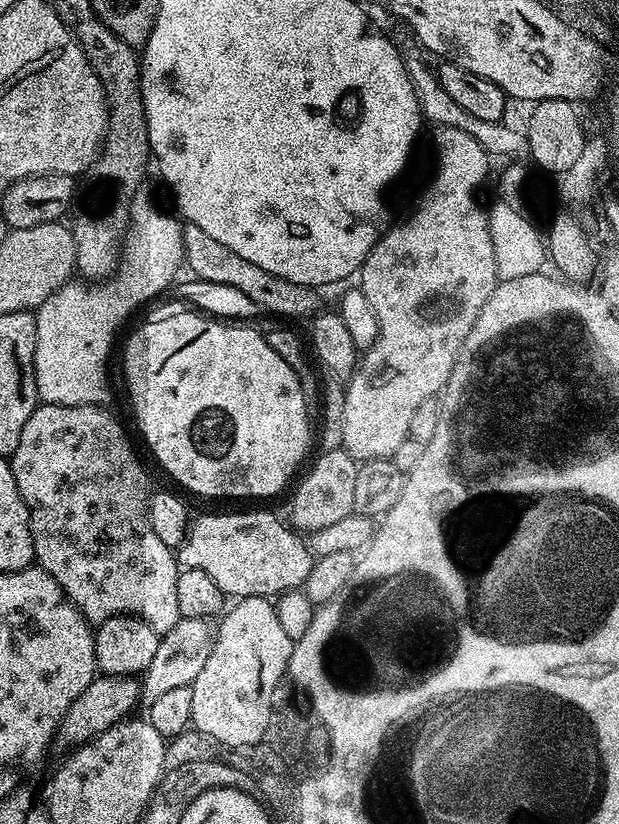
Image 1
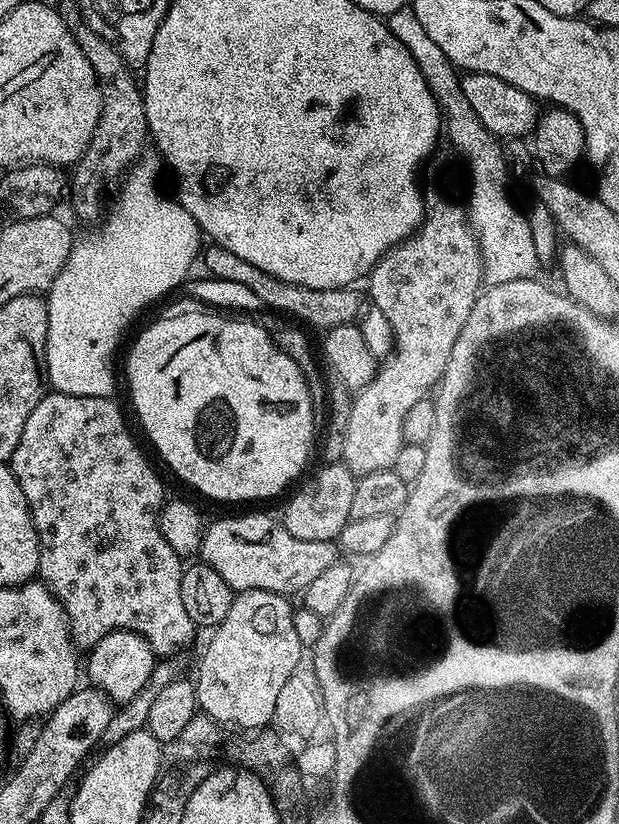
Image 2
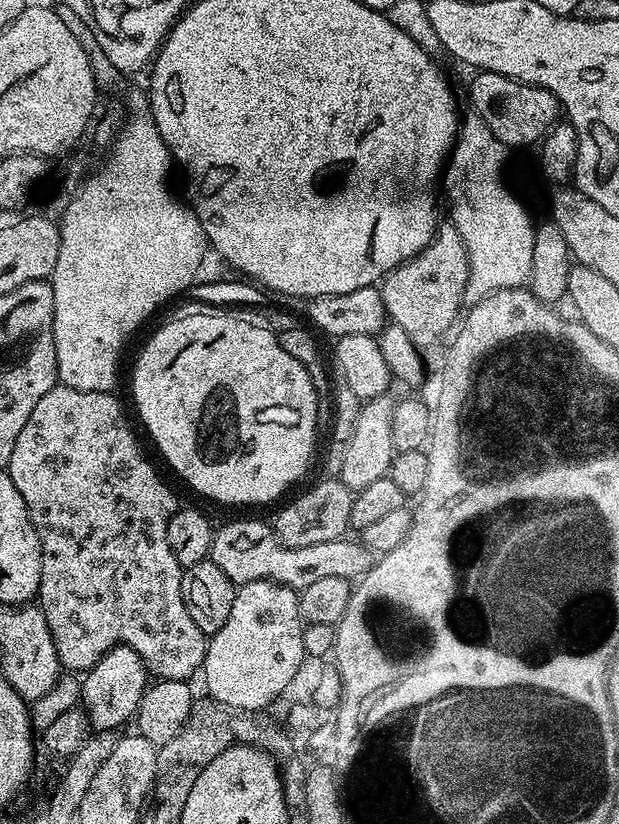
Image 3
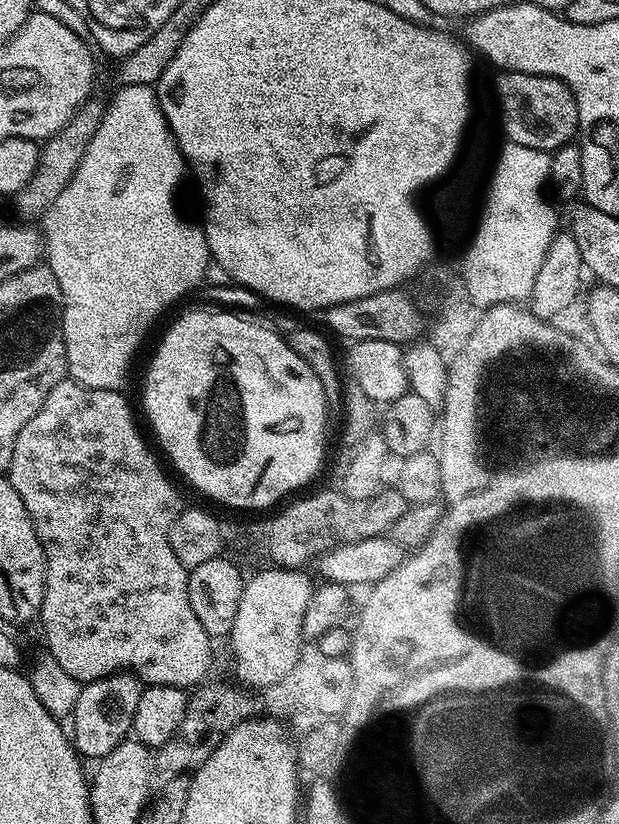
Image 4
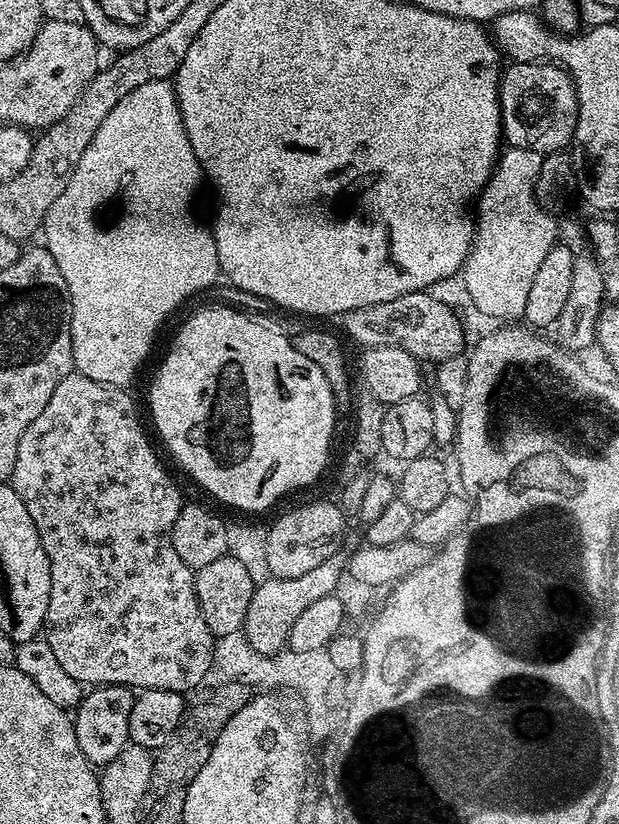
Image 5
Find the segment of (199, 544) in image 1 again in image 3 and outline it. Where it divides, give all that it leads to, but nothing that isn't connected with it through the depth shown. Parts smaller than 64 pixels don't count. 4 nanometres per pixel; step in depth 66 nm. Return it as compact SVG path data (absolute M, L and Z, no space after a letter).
M232 520L215 529L212 533L212 551L210 558L230 578L233 584L239 586L255 580L272 580L276 584L284 584L287 588L297 590L310 586L322 578L346 578L355 581L364 575L374 563L373 553L364 547L359 539L348 540L341 538L330 542L317 542L315 546L298 546L297 548L285 548L276 536L276 529L271 523L263 524L260 520Z

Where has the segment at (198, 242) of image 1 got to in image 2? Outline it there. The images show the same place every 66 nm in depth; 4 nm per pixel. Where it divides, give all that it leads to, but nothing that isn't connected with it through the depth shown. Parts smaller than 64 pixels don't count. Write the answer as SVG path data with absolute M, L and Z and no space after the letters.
M215 246L209 247L209 249L209 252L207 249L203 253L202 264L204 260L205 266L209 268L207 271L213 277L238 282L239 285L254 290L265 309L276 314L285 312L288 316L297 316L301 320L297 321L309 329L320 328L319 330L327 330L334 326L353 323L361 315L362 309L365 307L366 300L364 301L355 292L357 290L355 287L311 288L310 286L298 286L294 282L282 282L282 278L274 278L270 274L258 270L258 266L250 266L250 262L238 258L238 254L230 254L230 250Z

